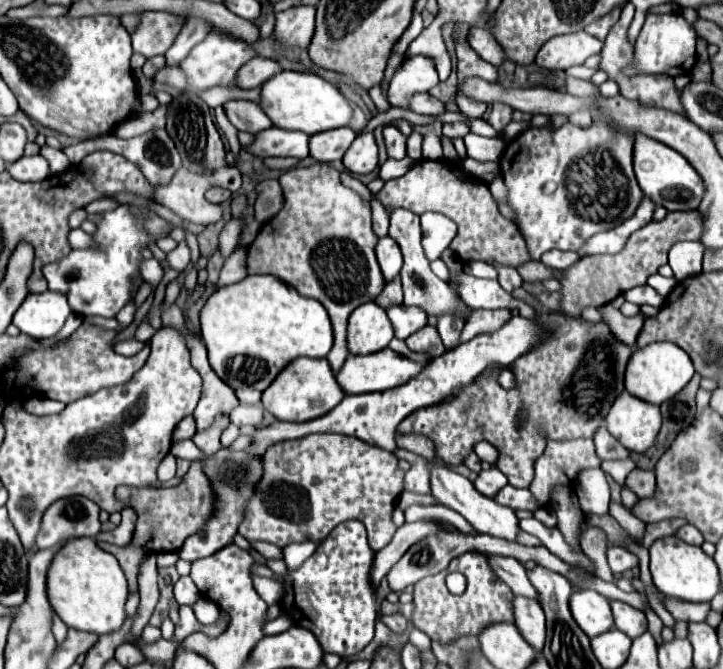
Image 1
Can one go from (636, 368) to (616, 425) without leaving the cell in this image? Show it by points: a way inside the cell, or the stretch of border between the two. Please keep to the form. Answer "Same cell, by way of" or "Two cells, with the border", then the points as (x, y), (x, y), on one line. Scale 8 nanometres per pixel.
Two cells, with the border (625, 390), (627, 390), (631, 395), (634, 395), (639, 399), (643, 399), (643, 401), (647, 401), (647, 403), (652, 403), (653, 405), (660, 406)

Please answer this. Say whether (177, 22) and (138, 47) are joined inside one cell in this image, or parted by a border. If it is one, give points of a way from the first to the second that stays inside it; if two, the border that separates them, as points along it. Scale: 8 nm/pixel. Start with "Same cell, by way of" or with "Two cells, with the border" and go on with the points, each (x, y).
Same cell, by way of (143, 36)

